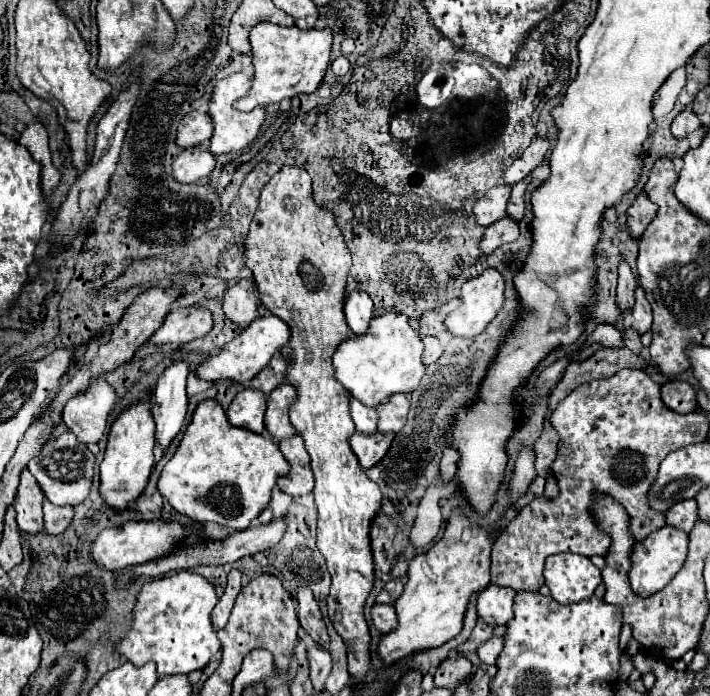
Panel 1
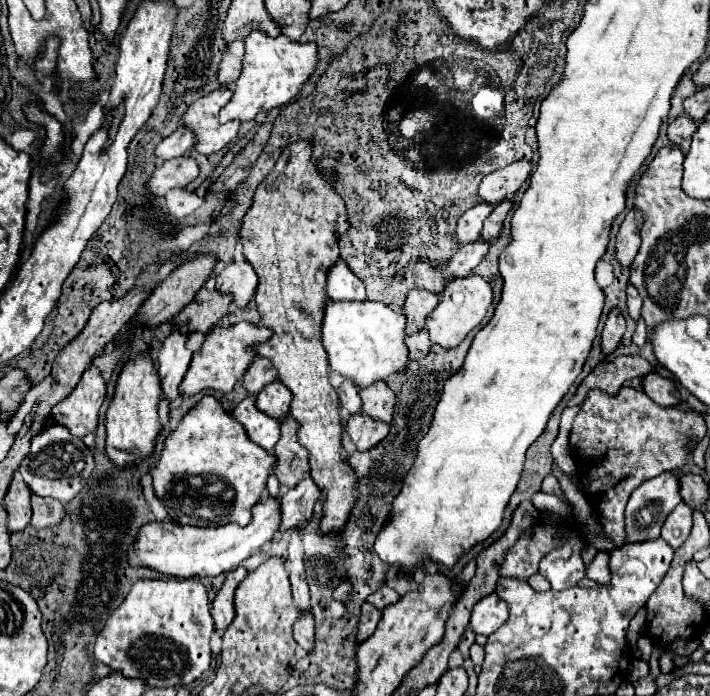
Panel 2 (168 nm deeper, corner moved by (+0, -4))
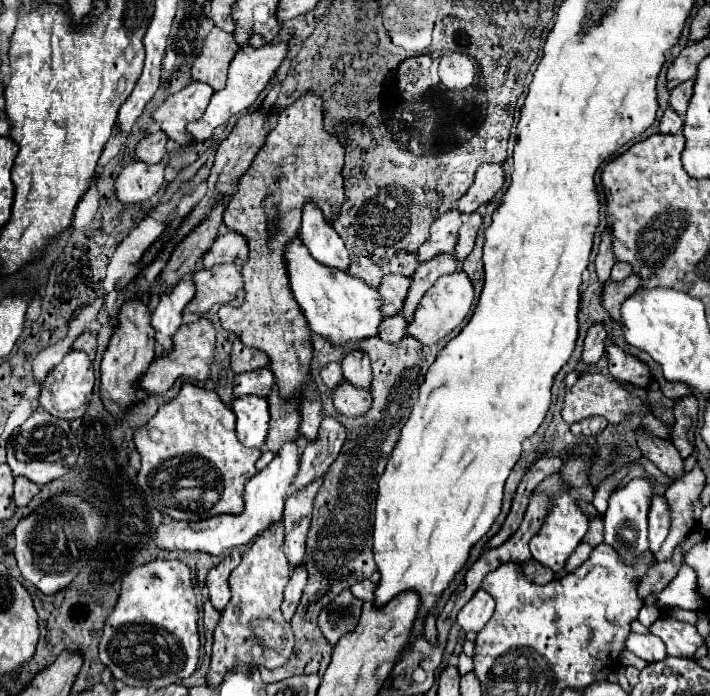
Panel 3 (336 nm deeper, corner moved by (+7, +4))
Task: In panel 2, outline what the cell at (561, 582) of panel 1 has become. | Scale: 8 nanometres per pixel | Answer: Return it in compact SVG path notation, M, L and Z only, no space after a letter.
M568 538L540 560L540 574L552 584L554 590L572 588L586 576L586 566L580 556L582 548L584 544L576 538Z

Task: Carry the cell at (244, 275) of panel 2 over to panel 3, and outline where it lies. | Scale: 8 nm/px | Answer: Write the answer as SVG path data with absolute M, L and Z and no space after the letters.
M227 232L225 236L219 236L211 250L203 256L203 268L211 268L217 264L235 264L237 268L243 268L247 262L247 242L237 232Z

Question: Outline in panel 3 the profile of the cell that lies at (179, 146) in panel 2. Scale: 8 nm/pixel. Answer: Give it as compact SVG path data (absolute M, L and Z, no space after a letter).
M161 130L145 136L139 144L137 144L137 150L135 150L137 158L147 162L147 164L157 164L165 158L167 154L167 136L163 136Z

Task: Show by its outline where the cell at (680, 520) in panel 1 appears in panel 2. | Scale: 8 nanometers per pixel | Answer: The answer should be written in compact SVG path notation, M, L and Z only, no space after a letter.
M682 502L666 518L662 526L662 538L676 550L688 538L690 528L692 528L692 508Z

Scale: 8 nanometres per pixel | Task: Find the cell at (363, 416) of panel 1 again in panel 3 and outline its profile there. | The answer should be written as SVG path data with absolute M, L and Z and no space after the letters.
M331 362L325 368L321 368L321 378L329 390L335 390L343 382L343 372L339 362Z

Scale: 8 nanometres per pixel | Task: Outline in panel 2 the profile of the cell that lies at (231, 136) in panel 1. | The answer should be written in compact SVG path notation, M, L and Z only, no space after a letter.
M218 88L192 102L184 112L182 124L184 128L194 132L196 136L194 148L200 154L208 156L234 144L240 122L226 122L226 124L218 122L218 110L230 100L230 96L232 96L230 88Z

